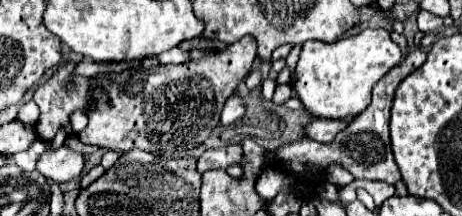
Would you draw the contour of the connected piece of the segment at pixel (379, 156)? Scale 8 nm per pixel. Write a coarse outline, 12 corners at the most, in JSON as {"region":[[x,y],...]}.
{"region":[[414,49],[376,83],[372,103],[332,143],[280,147],[300,177],[340,163],[354,179],[400,179],[388,133],[394,91],[426,53]]}

